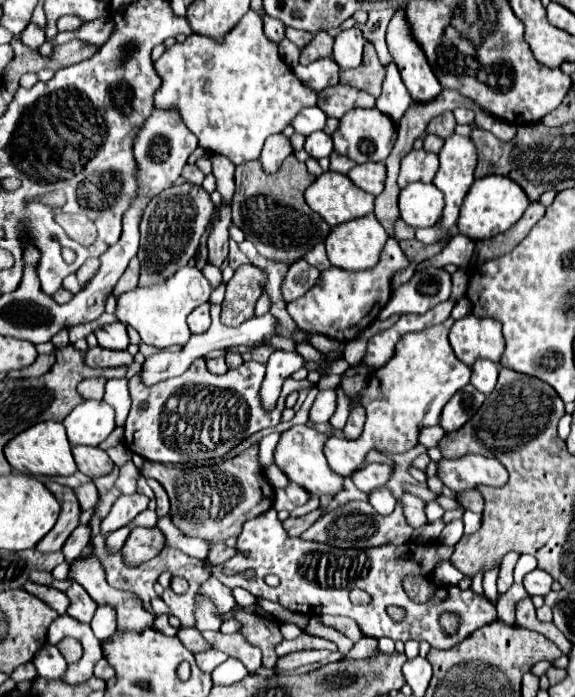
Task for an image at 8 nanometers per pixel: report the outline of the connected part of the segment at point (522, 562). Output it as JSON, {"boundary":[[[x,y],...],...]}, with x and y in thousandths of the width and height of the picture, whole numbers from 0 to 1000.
{"boundary":[[[910,795],[910,798],[899,803],[899,812],[896,812],[896,835],[906,838],[910,826],[913,826],[917,821],[930,818],[930,815],[934,815],[934,803],[930,803],[927,798],[920,798],[920,795]]]}

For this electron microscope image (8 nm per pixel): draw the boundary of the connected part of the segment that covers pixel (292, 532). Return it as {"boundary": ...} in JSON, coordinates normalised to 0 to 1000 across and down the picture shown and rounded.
{"boundary":[[[551,729],[530,740],[520,740],[520,743],[503,740],[499,746],[492,746],[492,758],[499,760],[503,769],[523,769],[537,758],[537,752],[544,752],[558,737],[562,737],[562,729]]]}

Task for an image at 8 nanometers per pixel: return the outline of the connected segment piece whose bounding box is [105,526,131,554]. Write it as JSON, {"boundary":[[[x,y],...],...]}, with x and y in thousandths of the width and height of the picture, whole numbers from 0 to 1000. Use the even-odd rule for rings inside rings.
{"boundary":[[[217,755],[217,758],[210,758],[210,760],[193,763],[193,766],[183,772],[186,795],[200,795],[200,792],[207,792],[207,789],[210,789],[210,783],[217,780],[217,775],[221,775],[224,763],[228,763],[228,758],[224,758],[224,755]]]}

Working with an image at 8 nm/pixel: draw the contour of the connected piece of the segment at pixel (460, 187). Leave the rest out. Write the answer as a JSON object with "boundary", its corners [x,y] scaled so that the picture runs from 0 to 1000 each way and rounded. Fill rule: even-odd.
{"boundary":[[[788,192],[774,201],[774,209],[763,218],[763,244],[753,255],[753,264],[774,278],[774,298],[770,298],[770,310],[763,316],[763,321],[757,327],[739,327],[739,330],[725,330],[725,344],[732,344],[736,350],[757,350],[760,344],[767,344],[774,336],[781,336],[791,327],[791,319],[798,313],[798,298],[805,293],[809,278],[816,275],[819,264],[823,264],[823,244],[830,235],[830,221],[826,221],[826,209],[819,204],[816,195],[798,195]]]}

